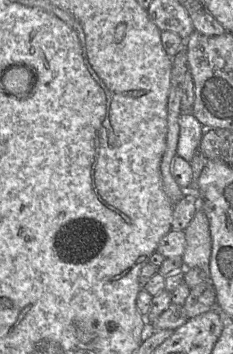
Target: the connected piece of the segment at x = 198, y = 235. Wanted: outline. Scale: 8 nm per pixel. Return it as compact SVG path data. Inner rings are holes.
M198 209L194 218L184 230L185 252L182 256L185 269L200 268L209 276L212 240L209 220L203 210Z

